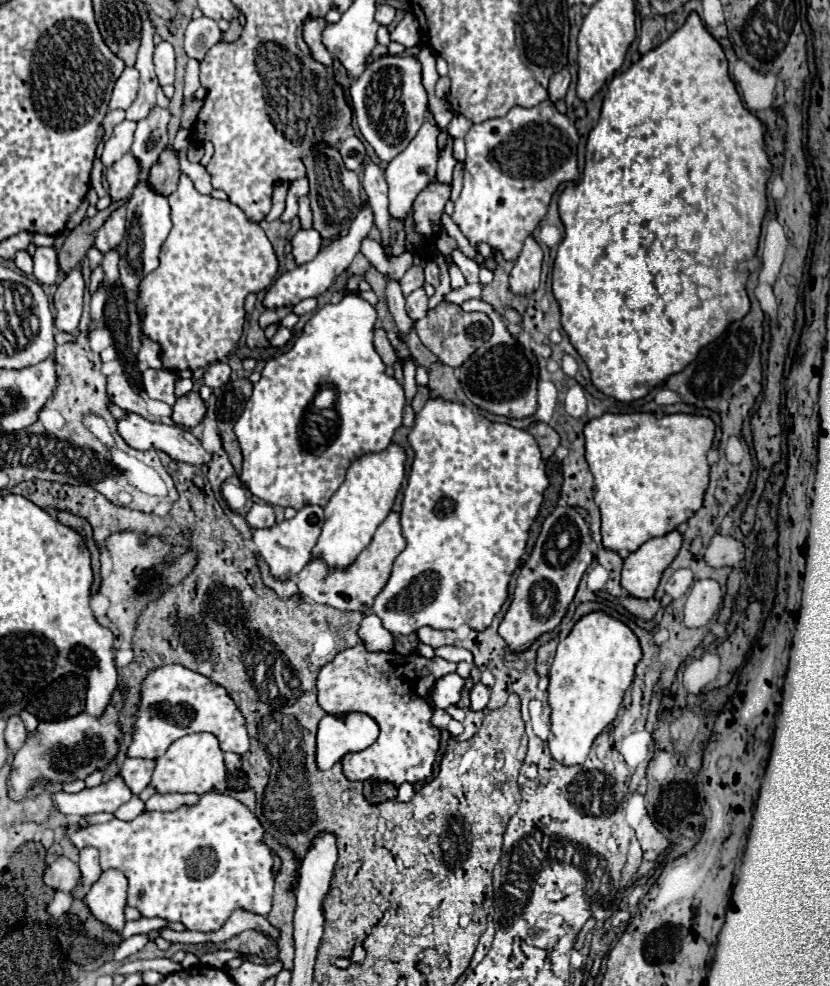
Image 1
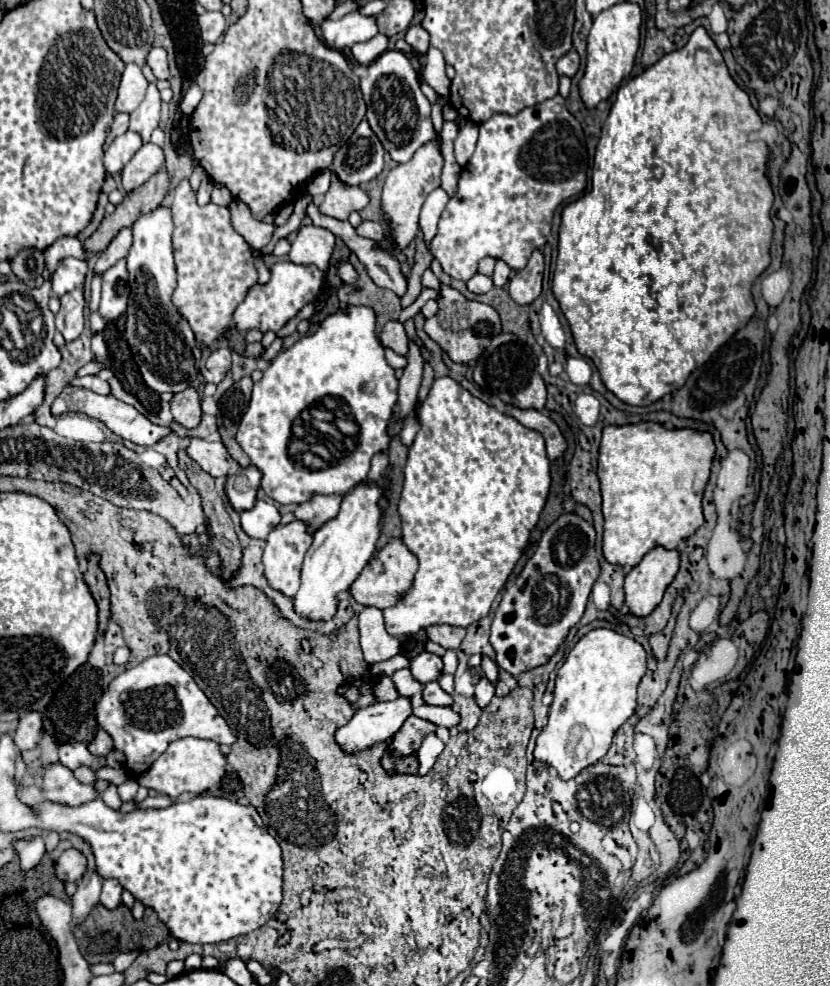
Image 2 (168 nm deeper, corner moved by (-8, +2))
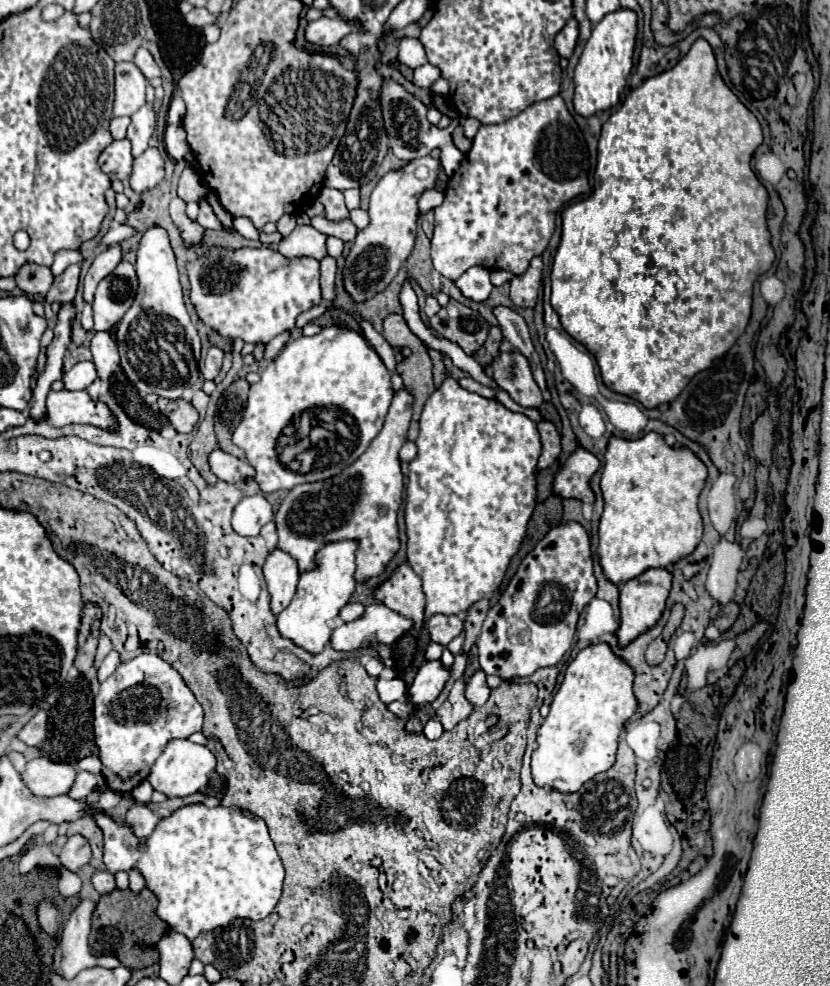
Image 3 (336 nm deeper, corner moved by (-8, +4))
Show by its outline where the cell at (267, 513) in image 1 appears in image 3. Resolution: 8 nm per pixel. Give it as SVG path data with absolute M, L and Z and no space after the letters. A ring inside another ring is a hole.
M262 494L242 498L242 500L236 504L234 512L232 512L232 528L234 528L238 534L242 534L242 536L258 536L260 528L262 528L266 522L270 522L270 520L274 520L274 512L272 512L272 506L266 502L266 498L264 498Z

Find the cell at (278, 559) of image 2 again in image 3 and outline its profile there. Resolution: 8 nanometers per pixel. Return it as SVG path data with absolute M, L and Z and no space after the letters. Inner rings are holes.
M282 550L270 552L270 556L264 562L264 578L272 598L270 608L274 616L280 614L292 602L296 594L298 576L298 564L290 554Z

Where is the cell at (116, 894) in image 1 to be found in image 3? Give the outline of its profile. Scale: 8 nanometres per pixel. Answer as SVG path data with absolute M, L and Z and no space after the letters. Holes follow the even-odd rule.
M96 870L96 872L92 874L92 886L94 886L100 894L112 892L112 890L116 888L116 884L114 884L114 876L108 874L108 872L104 872L104 870Z

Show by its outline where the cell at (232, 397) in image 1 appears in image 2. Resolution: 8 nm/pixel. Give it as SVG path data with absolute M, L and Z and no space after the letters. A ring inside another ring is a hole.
M242 378L234 382L234 386L220 398L218 402L218 430L222 434L222 444L226 446L228 454L242 466L250 466L250 460L246 452L240 448L236 442L236 428L240 424L240 418L248 410L250 404L250 394L252 394L252 378Z

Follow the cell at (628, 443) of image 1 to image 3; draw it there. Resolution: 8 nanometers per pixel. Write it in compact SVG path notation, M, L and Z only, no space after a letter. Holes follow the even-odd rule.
M648 432L640 440L610 438L602 468L600 488L604 509L598 532L598 558L604 576L612 584L628 582L648 568L668 568L692 554L702 538L702 518L698 512L698 496L706 482L706 466L686 448L670 448L656 432Z

